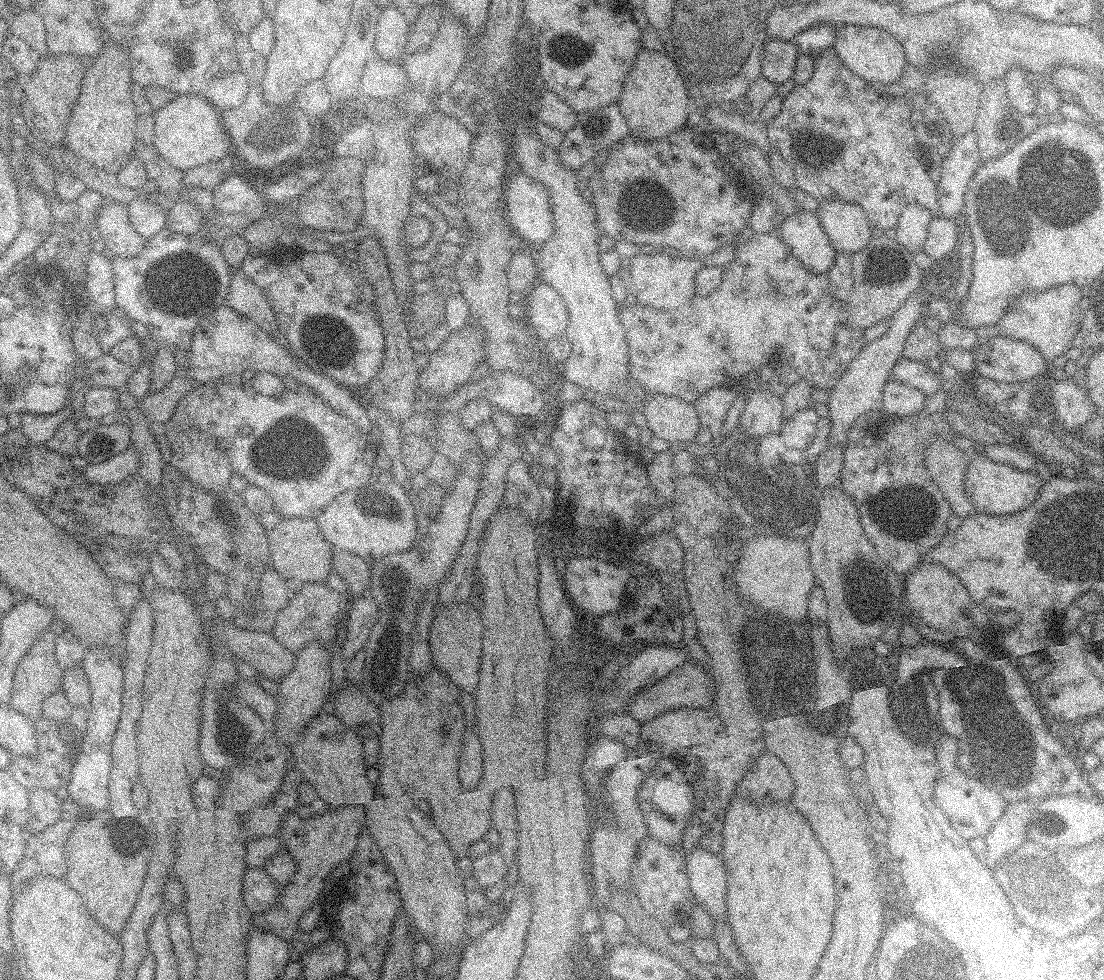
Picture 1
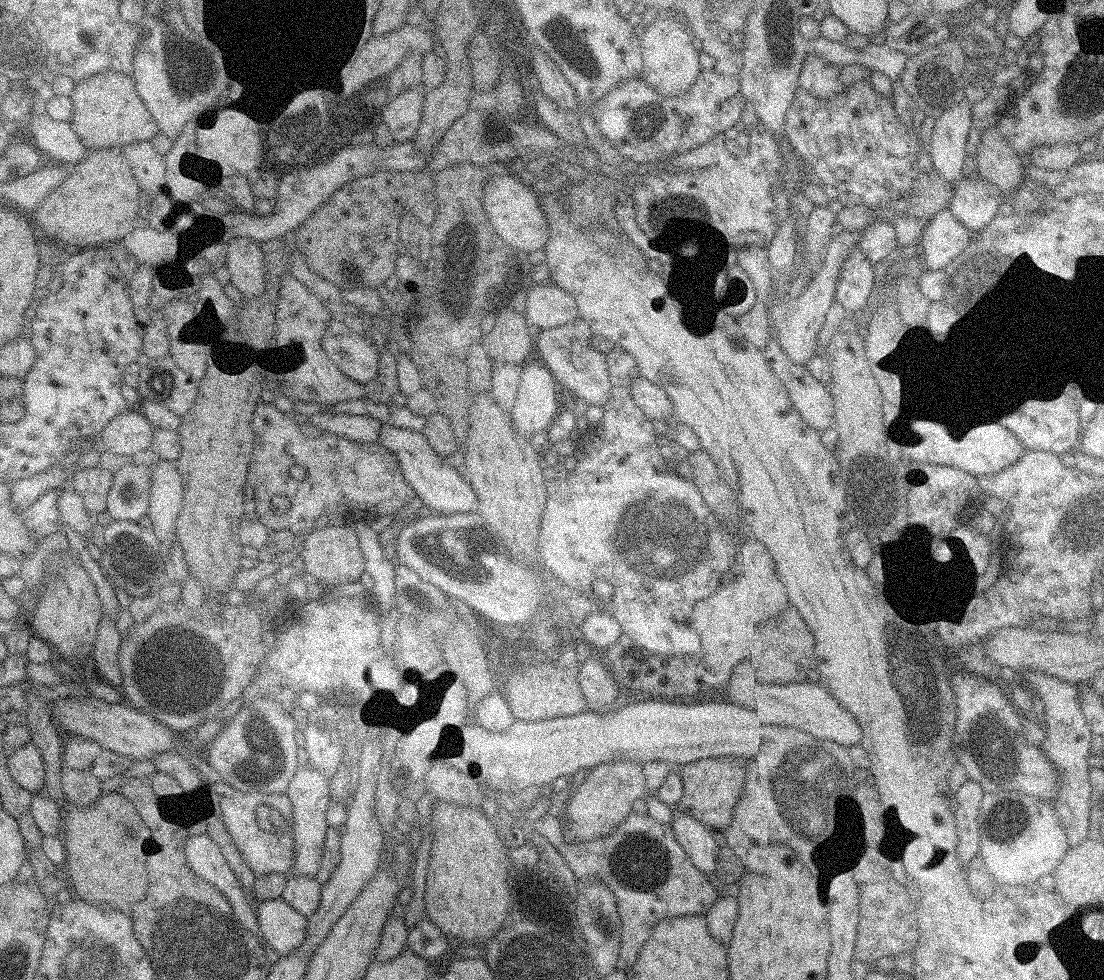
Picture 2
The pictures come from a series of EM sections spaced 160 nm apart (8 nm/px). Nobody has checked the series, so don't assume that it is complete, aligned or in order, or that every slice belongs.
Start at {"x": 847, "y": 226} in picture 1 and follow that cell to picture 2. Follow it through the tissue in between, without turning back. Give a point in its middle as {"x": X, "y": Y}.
{"x": 877, "y": 240}

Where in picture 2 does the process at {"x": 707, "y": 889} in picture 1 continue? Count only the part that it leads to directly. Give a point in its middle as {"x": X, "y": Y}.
{"x": 699, "y": 844}

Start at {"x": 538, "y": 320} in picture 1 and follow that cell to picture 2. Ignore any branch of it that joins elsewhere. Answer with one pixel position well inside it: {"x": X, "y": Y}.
{"x": 547, "y": 306}

